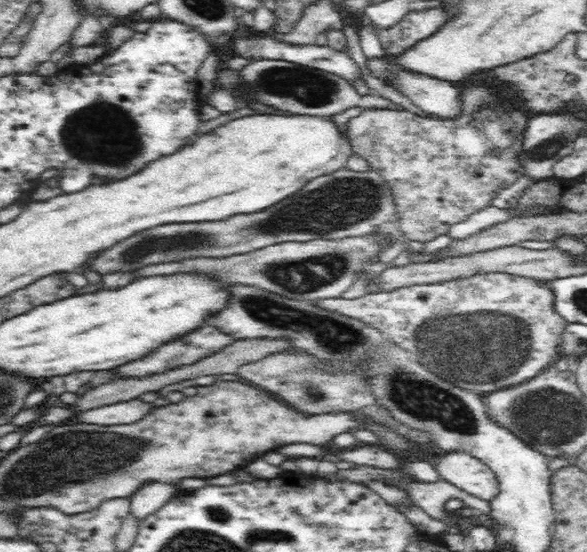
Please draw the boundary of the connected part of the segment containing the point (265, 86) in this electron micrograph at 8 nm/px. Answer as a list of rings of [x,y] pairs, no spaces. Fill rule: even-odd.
[[[269,59],[252,60],[238,71],[238,90],[230,95],[241,109],[251,107],[251,103],[266,105],[274,111],[286,111],[291,114],[330,116],[343,113],[347,109],[391,109],[391,101],[385,97],[357,94],[353,83],[335,74],[315,68],[303,67],[286,61]]]

